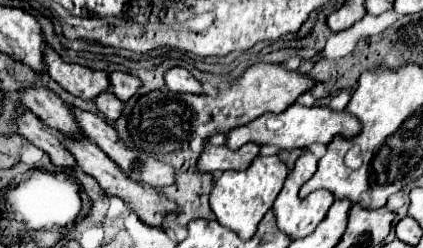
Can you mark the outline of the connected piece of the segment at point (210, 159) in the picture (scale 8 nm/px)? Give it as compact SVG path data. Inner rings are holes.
M208 143L198 159L198 171L200 173L214 173L214 175L224 173L228 169L240 171L252 163L252 159L258 155L258 151L260 151L260 145L256 145L256 143L246 143L236 151L224 147L224 145L214 147Z

